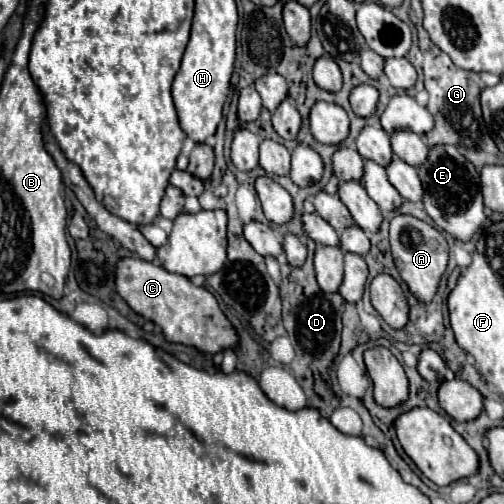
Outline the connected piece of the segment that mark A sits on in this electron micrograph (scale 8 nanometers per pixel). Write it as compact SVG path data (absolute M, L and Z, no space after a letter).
M396 214L390 220L390 248L394 264L402 276L402 280L408 284L410 292L420 302L430 302L436 294L438 282L446 270L448 264L448 244L442 232L438 232L434 226L410 216L410 214Z

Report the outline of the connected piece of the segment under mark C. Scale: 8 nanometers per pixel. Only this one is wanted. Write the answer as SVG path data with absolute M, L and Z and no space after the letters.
M124 258L118 262L116 292L128 302L128 306L158 324L168 342L192 346L204 354L216 354L226 348L238 348L240 338L234 326L220 310L216 298L200 286L194 286L186 276L172 274L154 262L142 258Z

